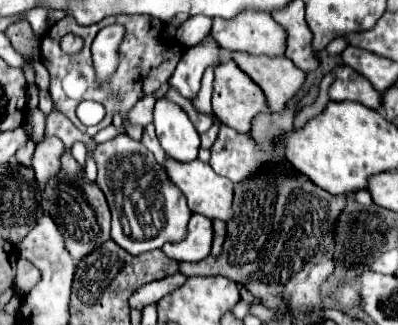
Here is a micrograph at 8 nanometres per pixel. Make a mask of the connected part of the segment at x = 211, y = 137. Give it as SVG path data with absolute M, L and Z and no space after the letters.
M215 121L207 132L200 135L201 147L210 149L217 138L218 131L219 131L219 122Z

